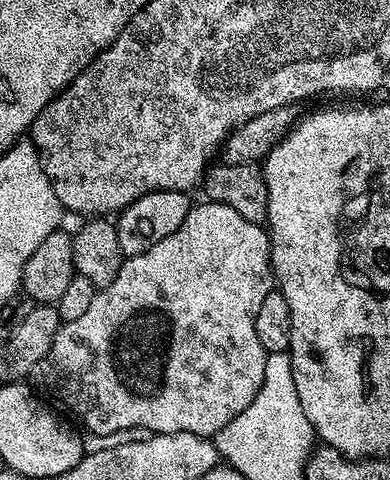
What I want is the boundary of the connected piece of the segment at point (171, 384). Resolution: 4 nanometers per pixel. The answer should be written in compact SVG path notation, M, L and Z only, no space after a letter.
M207 200L193 205L191 212L186 216L186 220L182 220L182 224L178 227L178 232L174 232L171 236L166 236L166 240L161 240L159 244L154 244L154 248L146 248L146 252L142 252L138 256L127 256L123 259L121 267L118 268L118 274L114 278L114 282L104 289L97 289L96 295L90 303L90 308L78 320L70 320L61 325L60 330L54 336L52 347L46 358L38 360L34 371L34 386L37 391L49 394L52 398L57 398L62 405L68 410L73 410L78 417L84 421L84 426L92 434L120 434L123 430L136 430L141 426L141 431L151 432L153 434L169 434L170 432L194 432L195 434L203 434L205 436L215 436L216 433L229 424L247 405L254 400L254 396L258 394L258 390L262 388L262 380L265 375L266 360L268 351L262 348L262 344L258 340L258 332L254 332L254 316L258 316L258 308L266 301L266 296L274 289L274 275L272 273L272 244L268 240L267 229L261 223L246 220L246 216L238 216L238 212L234 212L234 208L226 208L226 204L218 204Z

